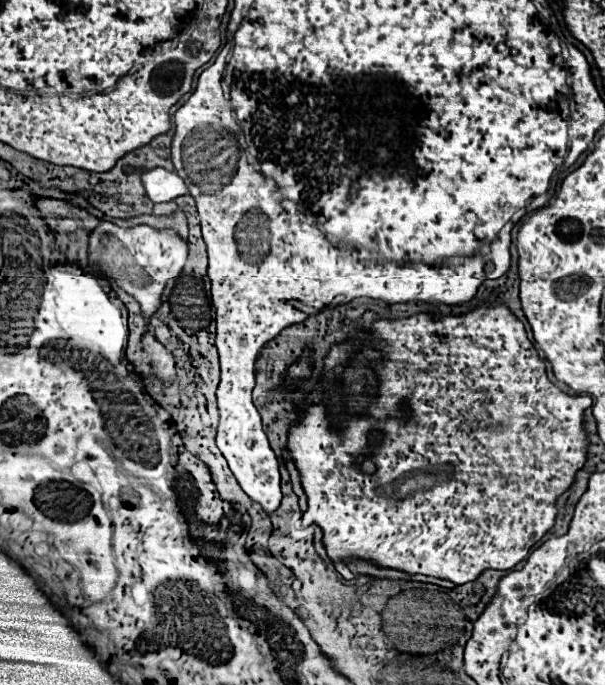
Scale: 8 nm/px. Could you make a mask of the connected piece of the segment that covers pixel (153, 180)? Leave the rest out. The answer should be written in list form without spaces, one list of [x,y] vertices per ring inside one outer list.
[[[153,168],[153,170],[141,172],[141,180],[147,190],[147,196],[153,202],[171,202],[179,196],[189,194],[183,178],[179,178],[175,172],[167,172],[163,168]]]

